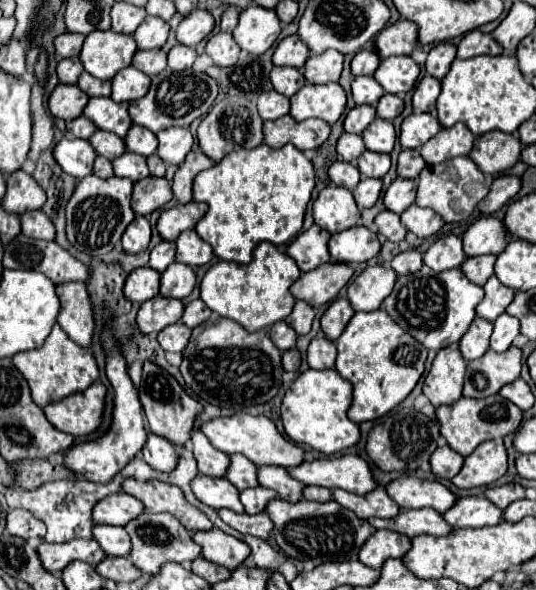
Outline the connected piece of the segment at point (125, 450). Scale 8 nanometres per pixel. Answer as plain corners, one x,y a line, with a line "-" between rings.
106,331
102,335
104,345
106,345
106,353
108,353
108,361
106,361
106,373
108,379
114,387
114,417
112,417
112,425
108,429
108,433
104,433
102,437
94,439
94,441
86,441
80,445
74,445
70,451
66,451
64,455
64,465
68,469
72,469
74,473
82,475
88,481
94,483
110,483
114,479
116,473
120,473
146,445
146,437
148,433
144,431
144,423
142,423
142,405
138,401
138,393
134,383
128,377
128,369
126,369
126,361
120,355
116,341
112,339
110,331

